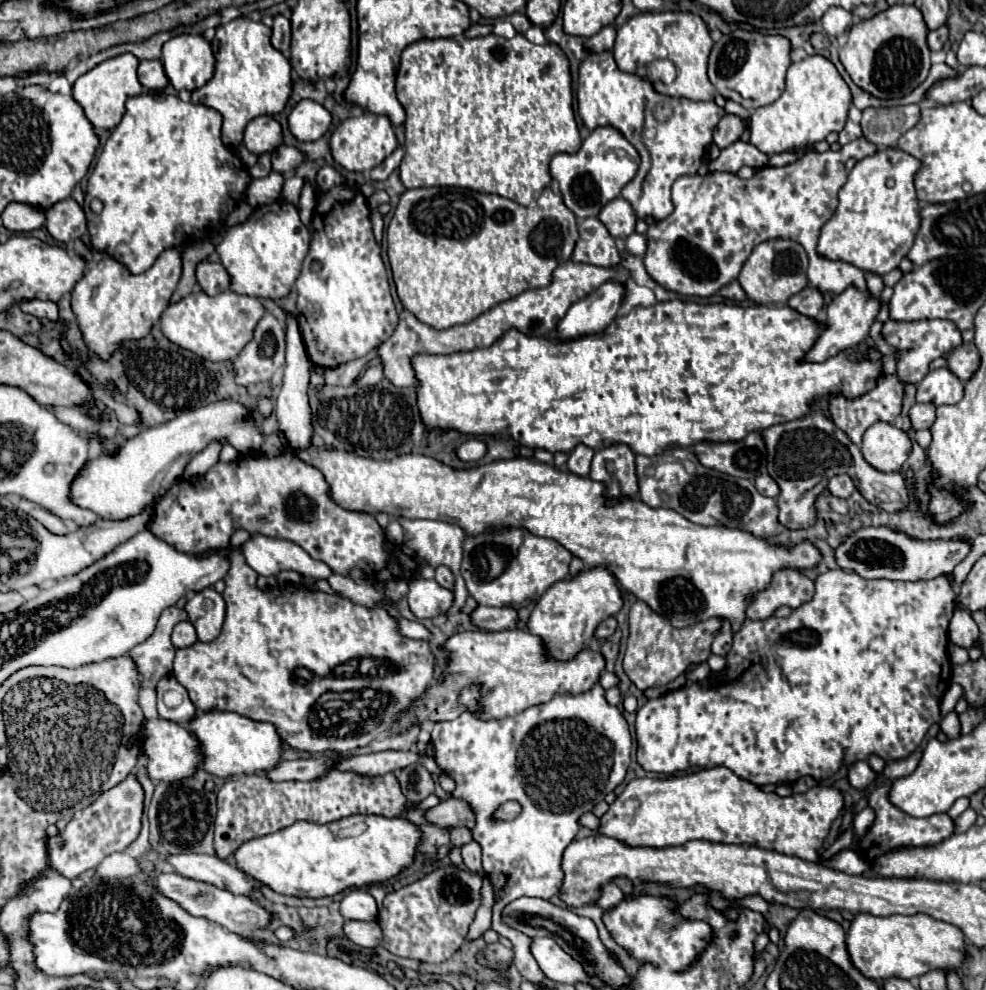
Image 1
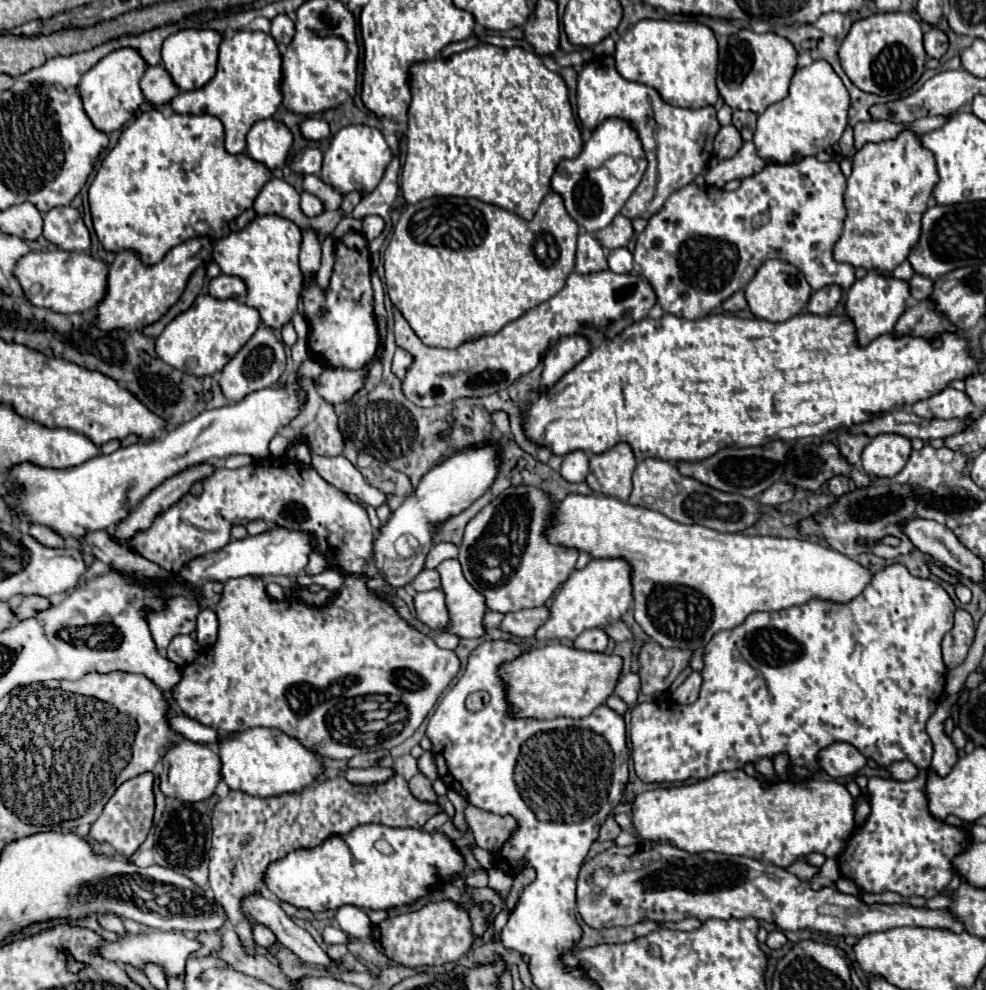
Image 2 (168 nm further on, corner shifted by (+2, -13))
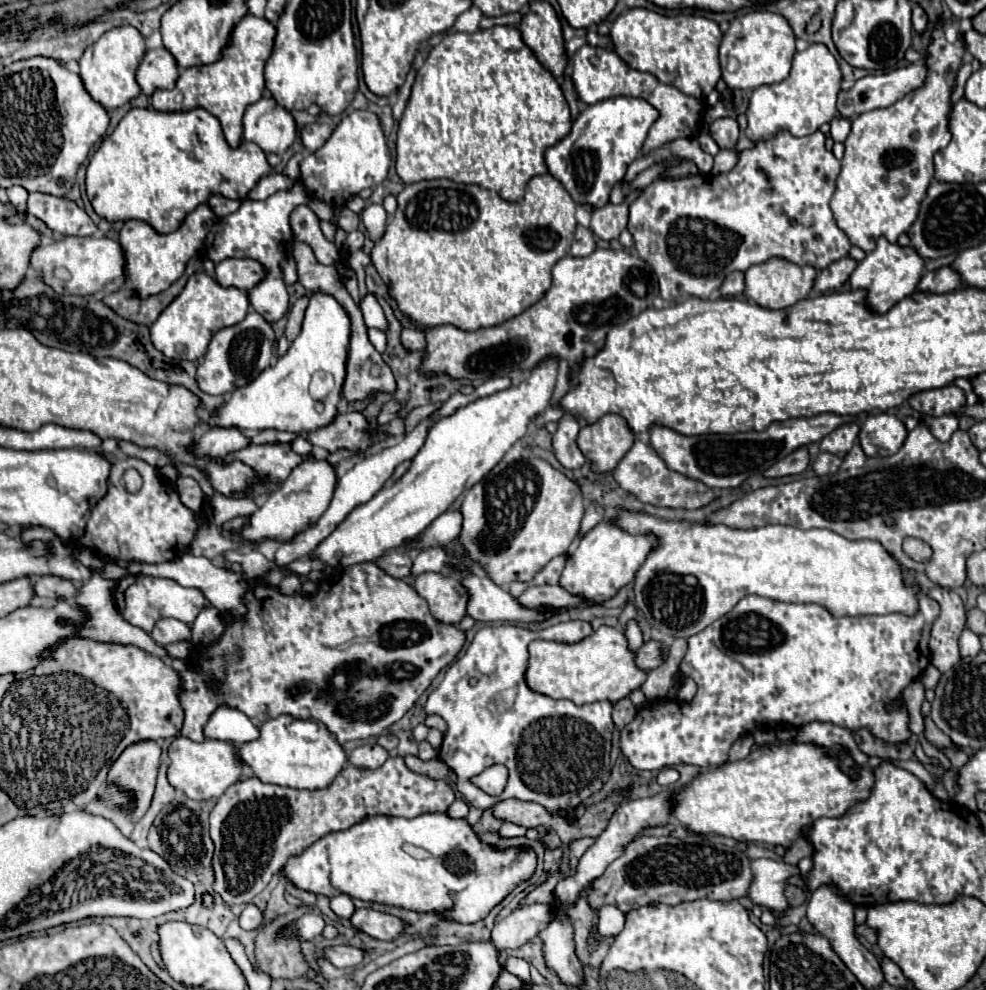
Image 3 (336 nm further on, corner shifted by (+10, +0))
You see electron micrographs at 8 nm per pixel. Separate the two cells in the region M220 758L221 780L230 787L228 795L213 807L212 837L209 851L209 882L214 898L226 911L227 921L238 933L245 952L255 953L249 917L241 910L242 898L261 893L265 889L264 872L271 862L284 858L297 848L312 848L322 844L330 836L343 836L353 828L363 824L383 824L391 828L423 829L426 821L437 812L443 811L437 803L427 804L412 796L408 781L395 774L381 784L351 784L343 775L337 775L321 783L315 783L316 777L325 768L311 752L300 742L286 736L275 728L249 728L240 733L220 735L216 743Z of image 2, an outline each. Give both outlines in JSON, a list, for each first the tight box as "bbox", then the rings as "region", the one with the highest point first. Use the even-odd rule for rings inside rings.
[{"bbox":[216,728,325,797],"region":[[[249,728],[240,733],[220,735],[216,749],[221,763],[221,780],[230,789],[251,796],[269,797],[301,792],[313,786],[316,777],[325,771],[315,752],[275,728]]]},{"bbox":[209,774,443,953],"region":[[[395,774],[381,784],[356,785],[351,784],[343,775],[337,775],[321,783],[304,788],[301,792],[282,793],[277,796],[256,797],[245,792],[230,789],[228,795],[213,807],[212,837],[209,851],[209,882],[214,898],[222,904],[226,911],[227,921],[238,933],[245,952],[255,953],[249,917],[241,910],[242,898],[261,893],[265,889],[264,872],[271,862],[284,858],[297,848],[312,848],[322,844],[330,836],[343,836],[353,828],[363,824],[383,824],[391,828],[423,829],[426,821],[437,812],[443,811],[437,803],[427,804],[412,796],[408,781],[403,776]]]}]

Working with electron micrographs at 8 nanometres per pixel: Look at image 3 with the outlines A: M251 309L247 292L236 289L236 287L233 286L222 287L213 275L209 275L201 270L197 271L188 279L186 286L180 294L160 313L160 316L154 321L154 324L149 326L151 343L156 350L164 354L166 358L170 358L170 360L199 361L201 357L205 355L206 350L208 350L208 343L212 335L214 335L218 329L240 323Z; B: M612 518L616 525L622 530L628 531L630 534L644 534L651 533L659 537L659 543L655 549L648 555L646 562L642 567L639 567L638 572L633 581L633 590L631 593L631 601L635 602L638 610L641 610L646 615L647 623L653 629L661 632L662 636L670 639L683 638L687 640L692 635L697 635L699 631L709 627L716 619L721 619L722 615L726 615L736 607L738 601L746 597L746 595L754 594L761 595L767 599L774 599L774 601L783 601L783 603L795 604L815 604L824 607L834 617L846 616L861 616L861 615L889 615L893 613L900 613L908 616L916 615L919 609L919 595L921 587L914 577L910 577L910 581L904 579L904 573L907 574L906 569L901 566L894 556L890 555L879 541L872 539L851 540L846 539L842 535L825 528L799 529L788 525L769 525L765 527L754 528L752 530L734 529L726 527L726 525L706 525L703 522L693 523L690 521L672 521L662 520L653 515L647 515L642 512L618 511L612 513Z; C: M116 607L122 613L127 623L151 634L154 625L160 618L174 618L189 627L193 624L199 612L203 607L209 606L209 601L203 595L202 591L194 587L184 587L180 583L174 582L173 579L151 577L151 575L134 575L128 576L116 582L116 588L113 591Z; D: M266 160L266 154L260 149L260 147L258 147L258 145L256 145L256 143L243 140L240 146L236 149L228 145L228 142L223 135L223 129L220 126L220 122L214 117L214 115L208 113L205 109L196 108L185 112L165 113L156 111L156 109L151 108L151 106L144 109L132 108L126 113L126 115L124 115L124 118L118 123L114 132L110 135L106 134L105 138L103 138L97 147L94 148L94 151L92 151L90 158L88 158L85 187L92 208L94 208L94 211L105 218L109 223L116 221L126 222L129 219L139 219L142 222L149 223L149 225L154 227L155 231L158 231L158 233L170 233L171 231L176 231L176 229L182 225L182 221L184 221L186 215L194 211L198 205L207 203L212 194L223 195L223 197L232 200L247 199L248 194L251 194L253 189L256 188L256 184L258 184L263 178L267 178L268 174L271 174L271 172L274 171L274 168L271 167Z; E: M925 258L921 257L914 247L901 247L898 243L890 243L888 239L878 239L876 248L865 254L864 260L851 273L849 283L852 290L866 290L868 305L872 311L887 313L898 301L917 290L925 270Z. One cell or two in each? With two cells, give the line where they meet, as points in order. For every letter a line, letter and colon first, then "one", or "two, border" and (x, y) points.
A: one
B: one
C: one
D: one
E: one

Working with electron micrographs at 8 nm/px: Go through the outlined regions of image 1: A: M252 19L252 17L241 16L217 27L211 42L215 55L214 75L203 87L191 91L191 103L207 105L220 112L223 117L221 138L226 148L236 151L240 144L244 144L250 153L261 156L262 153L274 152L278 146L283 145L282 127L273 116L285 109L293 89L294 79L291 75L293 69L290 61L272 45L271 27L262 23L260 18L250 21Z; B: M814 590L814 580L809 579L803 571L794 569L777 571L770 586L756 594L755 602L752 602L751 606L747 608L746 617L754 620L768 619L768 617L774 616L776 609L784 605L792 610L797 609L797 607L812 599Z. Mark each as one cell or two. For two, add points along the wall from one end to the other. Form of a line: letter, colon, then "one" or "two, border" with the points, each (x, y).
A: two, border (272, 116), (270, 114), (259, 114), (254, 117), (243, 130), (243, 143)
B: one

